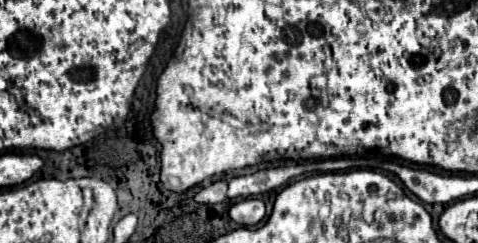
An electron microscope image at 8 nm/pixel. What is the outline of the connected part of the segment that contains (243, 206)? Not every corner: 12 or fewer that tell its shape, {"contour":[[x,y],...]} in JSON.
{"contour":[[245,199],[229,209],[239,225],[257,225],[265,217],[259,199]]}

